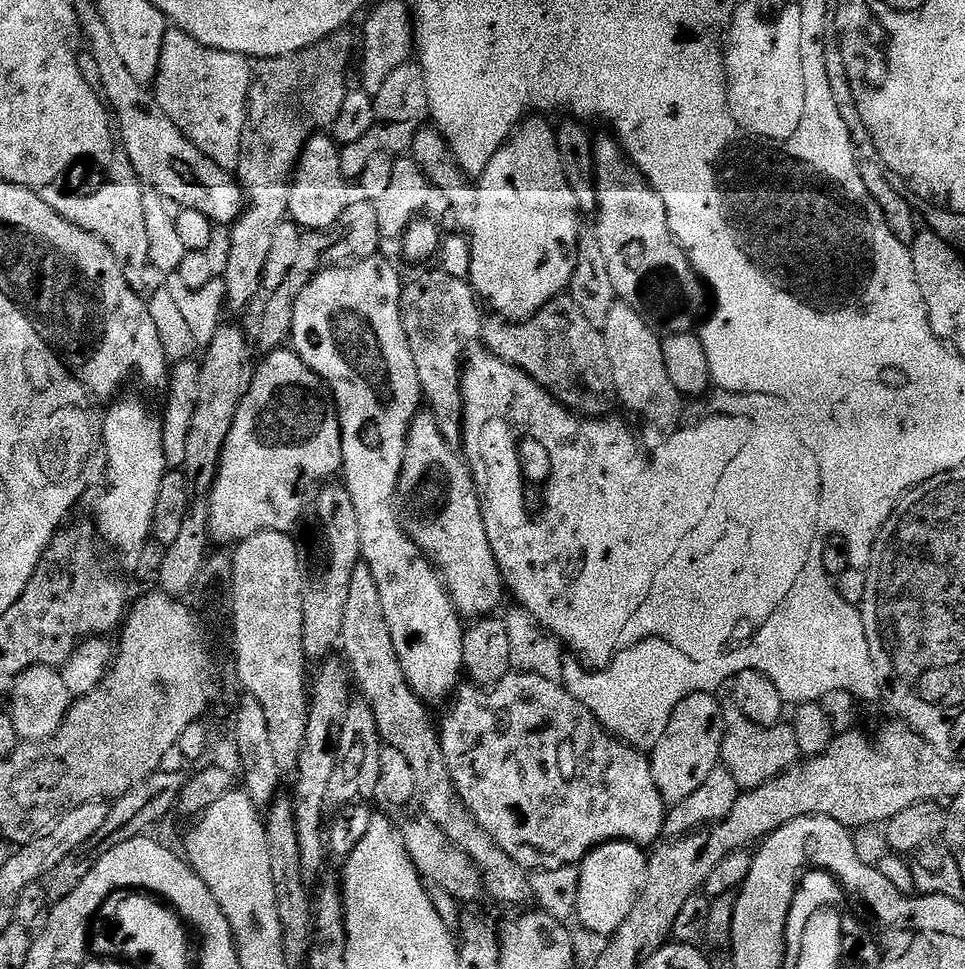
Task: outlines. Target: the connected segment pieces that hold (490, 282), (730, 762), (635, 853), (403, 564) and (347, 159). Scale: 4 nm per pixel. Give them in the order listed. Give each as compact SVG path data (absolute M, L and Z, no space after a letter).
M525 119L518 131L509 136L506 143L494 153L486 170L478 178L476 206L470 212L472 253L467 279L477 297L487 307L489 304L492 307L489 309L495 315L513 322L529 320L542 306L546 306L571 285L578 242L582 235L582 213L576 207L574 192L566 182L566 174L562 174L556 128L544 120L547 119Z
M732 702L725 703L722 711L724 713L724 737L720 751L722 767L730 770L734 782L738 782L740 789L762 786L775 776L787 772L801 759L798 738L794 738L791 723L781 722L775 724L773 728L763 728L750 722L750 718L746 718L746 714L742 714L742 710L738 710Z
M611 840L608 844L599 844L592 849L578 865L580 881L577 888L577 906L575 919L588 932L597 932L603 938L611 937L612 933L626 922L626 914L634 910L634 902L644 889L644 879L648 873L648 856L645 849L639 844L631 844L629 840Z
M380 254L367 256L364 260L349 262L339 268L327 268L325 272L313 276L302 294L298 294L290 344L304 359L304 364L314 369L328 385L328 391L336 401L344 459L342 480L358 514L360 554L363 563L368 564L373 571L386 623L393 635L394 650L398 654L398 662L402 662L408 685L421 700L433 702L432 700L442 699L448 691L449 695L461 683L464 672L462 642L465 625L444 587L440 573L436 571L436 565L404 531L394 503L408 431L412 419L421 411L422 393L418 370L414 370L414 354L410 354L410 342L406 338L400 317L402 279L396 273L395 266L382 257Z
M409 62L392 70L374 97L376 101L376 125L368 131L366 138L345 144L340 148L342 174L349 182L355 181L366 170L367 163L376 153L404 154L409 151L414 138L429 119L428 77L425 69Z

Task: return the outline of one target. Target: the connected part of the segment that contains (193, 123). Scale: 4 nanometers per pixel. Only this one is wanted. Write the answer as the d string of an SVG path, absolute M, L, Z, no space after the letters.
M169 27L162 42L162 62L154 95L158 106L202 154L234 170L240 161L242 130L248 120L248 91L254 75L249 57L214 50L178 27Z

